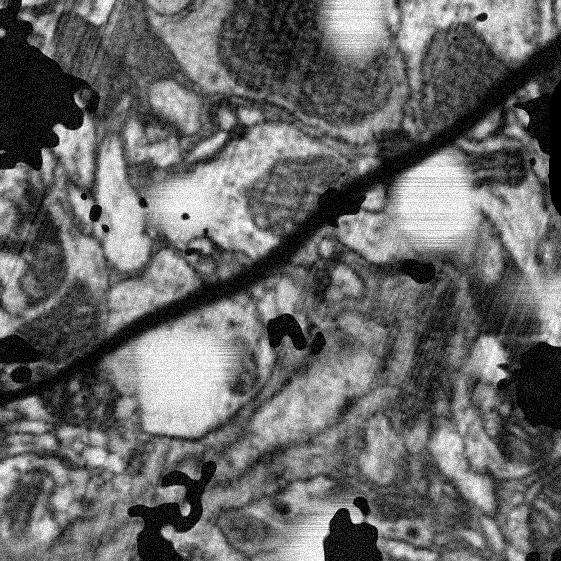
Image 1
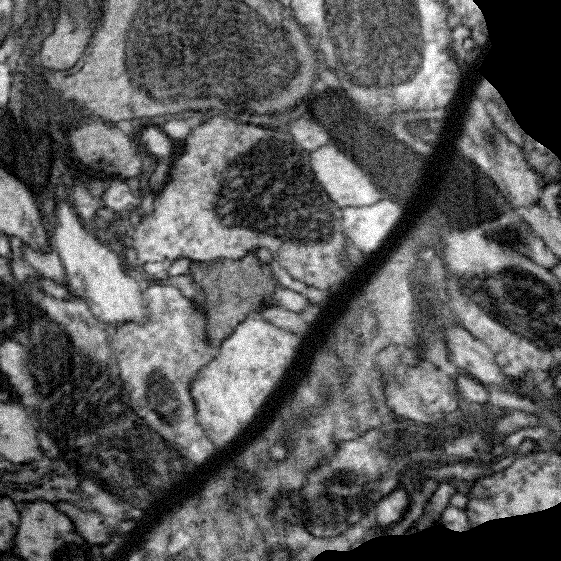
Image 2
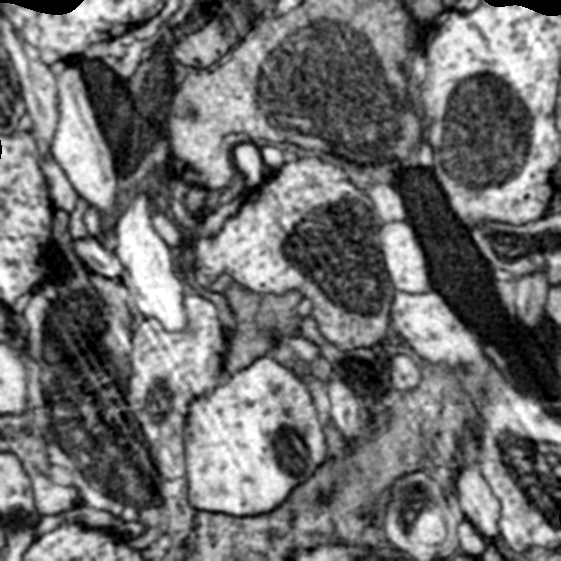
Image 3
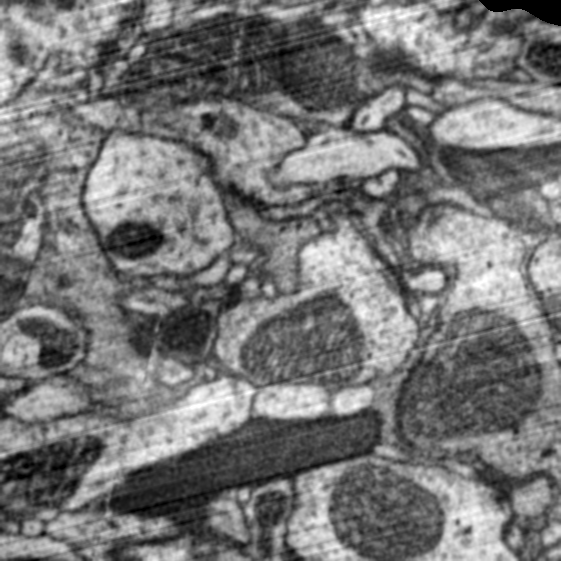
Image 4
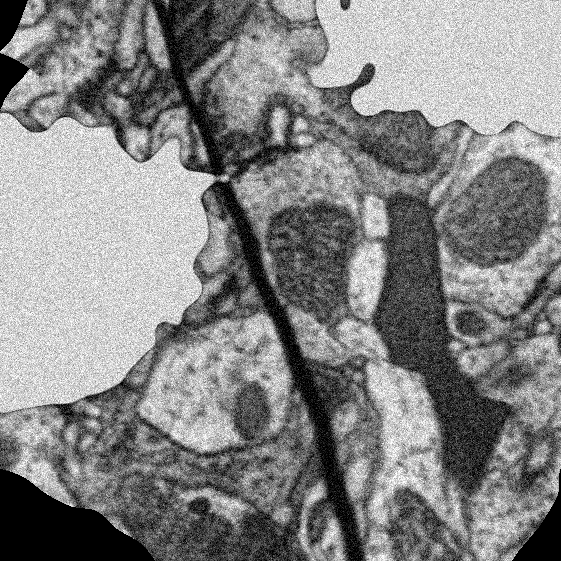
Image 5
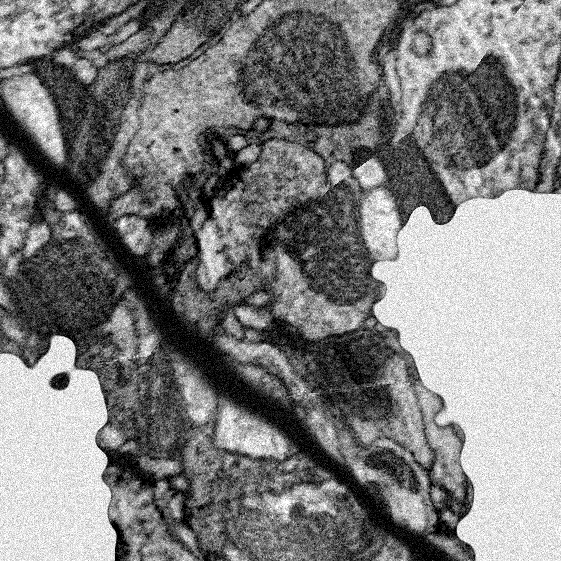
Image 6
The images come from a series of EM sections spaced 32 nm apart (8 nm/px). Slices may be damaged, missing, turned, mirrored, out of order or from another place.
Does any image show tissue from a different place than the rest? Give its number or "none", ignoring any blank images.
none

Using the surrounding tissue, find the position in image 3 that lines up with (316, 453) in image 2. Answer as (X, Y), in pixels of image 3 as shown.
(305, 547)

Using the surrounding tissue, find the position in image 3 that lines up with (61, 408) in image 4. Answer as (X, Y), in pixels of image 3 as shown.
(474, 476)

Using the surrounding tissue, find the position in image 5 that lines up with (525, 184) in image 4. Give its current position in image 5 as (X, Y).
(208, 5)

